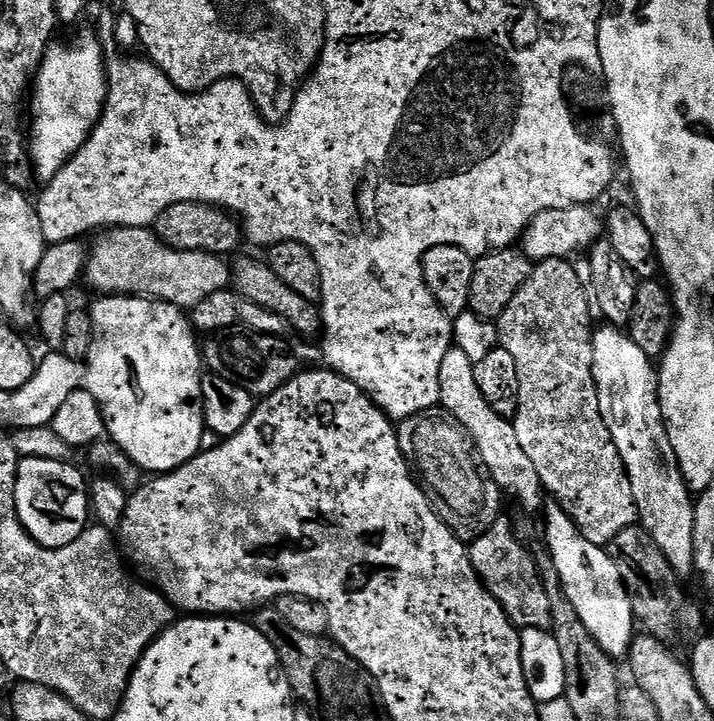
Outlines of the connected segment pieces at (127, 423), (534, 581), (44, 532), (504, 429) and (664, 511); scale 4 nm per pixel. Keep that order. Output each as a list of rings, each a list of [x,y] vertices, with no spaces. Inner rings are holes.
[[[101,295],[99,298],[96,298],[96,301],[93,302],[92,305],[90,305],[90,311],[92,314],[92,348],[88,351],[86,359],[81,362],[79,360],[71,360],[70,357],[63,355],[63,354],[52,354],[52,357],[49,358],[48,361],[43,361],[42,364],[42,384],[43,387],[46,389],[46,396],[48,399],[48,396],[52,400],[52,402],[62,402],[66,399],[66,397],[69,396],[72,392],[79,392],[81,389],[83,391],[88,392],[92,395],[94,398],[94,402],[98,404],[100,407],[100,413],[104,416],[104,426],[107,432],[107,435],[110,437],[111,441],[118,445],[121,450],[125,452],[132,460],[133,462],[139,467],[141,470],[143,470],[145,473],[148,474],[163,474],[165,472],[173,472],[175,468],[181,468],[186,462],[190,462],[197,454],[200,453],[202,450],[202,445],[200,444],[204,440],[204,436],[206,437],[206,429],[204,427],[204,415],[202,414],[202,402],[200,401],[200,377],[202,375],[202,352],[201,349],[198,347],[198,340],[196,344],[197,337],[194,335],[194,329],[190,323],[189,317],[185,315],[183,311],[179,308],[175,308],[172,304],[167,304],[166,302],[162,302],[161,300],[147,300],[146,298],[142,298],[141,296],[106,296]]]
[[[505,518],[493,520],[486,534],[471,541],[468,557],[472,559],[474,570],[484,584],[485,590],[500,603],[502,610],[517,629],[552,627],[550,600],[546,598],[546,588],[536,568],[536,559],[526,547],[525,541],[516,537],[513,521]]]
[[[23,457],[16,465],[16,479],[12,493],[16,499],[16,513],[20,519],[20,525],[44,548],[70,546],[70,542],[78,539],[85,528],[89,527],[88,484],[83,474],[72,465],[72,462]]]
[[[458,347],[449,348],[442,358],[438,370],[438,390],[439,407],[468,431],[483,471],[490,477],[491,483],[495,487],[497,484],[502,491],[509,492],[526,511],[539,513],[545,507],[546,493],[538,478],[538,470],[534,470],[534,462],[530,462],[530,458],[526,458],[522,451],[522,446],[518,446],[518,434],[514,434],[511,419],[494,414],[494,410],[490,410],[490,402],[482,398],[478,382],[474,382],[474,364]]]
[[[616,326],[597,327],[592,334],[592,377],[598,394],[598,410],[600,420],[606,422],[606,430],[610,430],[610,438],[614,438],[614,446],[618,446],[618,454],[624,463],[624,469],[630,482],[630,490],[634,490],[636,515],[639,527],[645,528],[654,538],[658,550],[666,554],[666,562],[678,574],[693,571],[694,554],[694,503],[693,493],[676,461],[674,450],[670,446],[670,438],[666,434],[666,426],[662,418],[660,406],[660,382],[658,368],[653,357],[647,354],[632,341],[627,331]]]

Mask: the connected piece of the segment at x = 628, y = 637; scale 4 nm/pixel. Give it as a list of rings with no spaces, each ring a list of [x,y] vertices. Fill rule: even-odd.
[[[552,502],[543,509],[542,517],[548,523],[548,529],[543,529],[542,536],[546,541],[548,553],[552,555],[552,561],[556,567],[556,573],[560,579],[560,584],[564,587],[566,598],[578,610],[578,618],[582,618],[582,626],[594,638],[596,645],[604,651],[607,656],[613,658],[624,658],[628,655],[628,649],[632,647],[634,631],[634,617],[632,608],[626,603],[621,602],[622,596],[619,591],[612,588],[599,588],[592,584],[592,568],[584,564],[584,552],[578,533],[568,515],[561,509],[560,505]],[[620,600],[620,604],[618,603]]]

